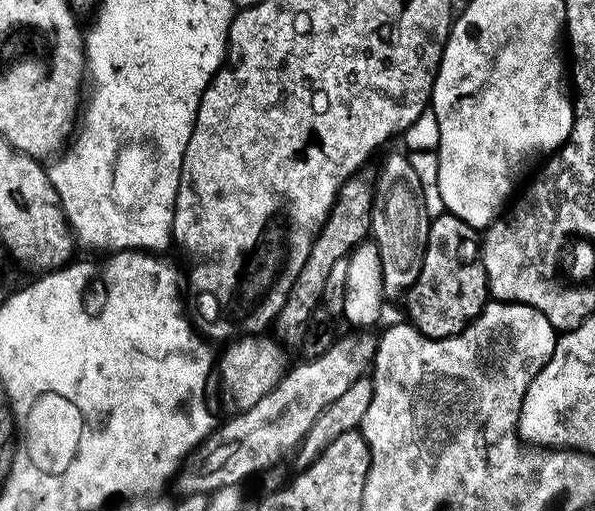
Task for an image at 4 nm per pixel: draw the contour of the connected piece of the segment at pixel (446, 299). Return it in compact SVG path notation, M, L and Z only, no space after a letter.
M444 213L431 220L429 240L425 248L425 260L421 272L405 295L407 310L411 313L410 325L416 326L427 338L451 338L459 334L483 310L489 301L487 273L481 257L481 234L465 220Z

